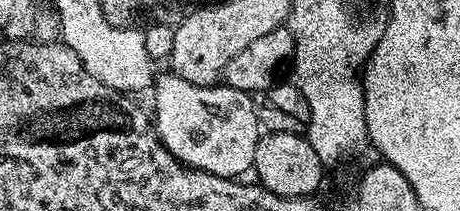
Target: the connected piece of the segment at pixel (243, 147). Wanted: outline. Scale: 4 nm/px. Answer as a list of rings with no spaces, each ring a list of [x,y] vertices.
[[[174,75],[166,76],[167,77],[160,76],[153,85],[153,94],[155,93],[155,113],[153,109],[153,124],[156,133],[159,134],[159,138],[161,139],[163,146],[165,146],[168,151],[172,153],[172,155],[176,157],[180,163],[182,163],[182,165],[187,165],[190,169],[200,169],[201,171],[212,173],[218,177],[230,177],[232,179],[242,178],[244,176],[242,173],[245,172],[246,169],[248,172],[248,170],[254,166],[257,143],[259,142],[259,138],[261,136],[261,126],[259,120],[257,119],[257,115],[255,114],[255,102],[252,94],[242,93],[236,89],[231,89],[226,85],[226,83],[194,85],[193,83],[189,83],[185,79],[181,79],[180,77],[176,77]]]

